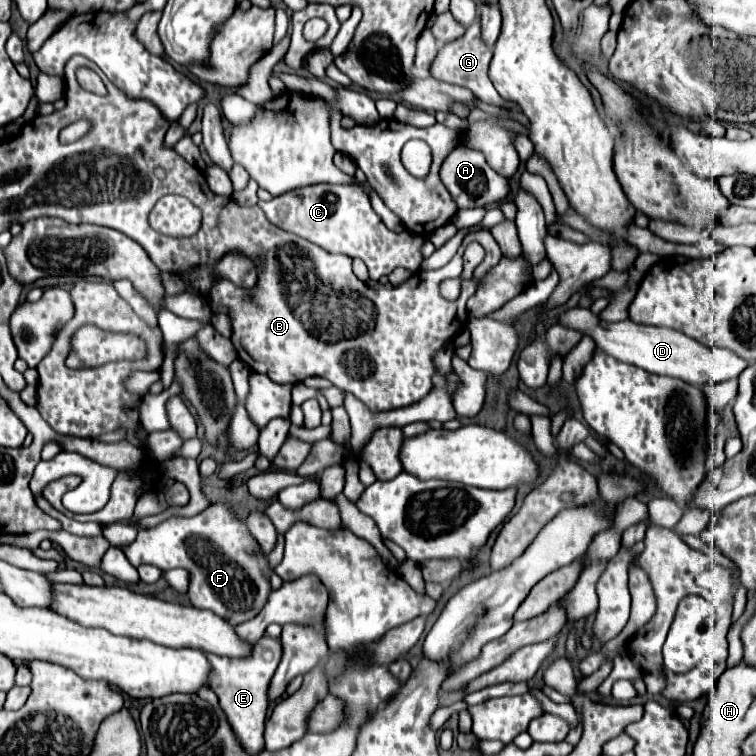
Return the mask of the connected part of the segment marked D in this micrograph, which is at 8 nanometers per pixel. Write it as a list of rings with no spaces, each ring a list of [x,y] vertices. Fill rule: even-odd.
[[[587,308],[567,310],[561,316],[561,324],[575,328],[581,334],[589,334],[595,340],[595,344],[601,346],[601,350],[609,352],[617,360],[635,364],[651,374],[667,374],[667,376],[685,380],[687,384],[697,384],[701,388],[737,378],[749,366],[749,362],[745,358],[741,358],[739,354],[735,354],[727,348],[709,348],[677,330],[645,326],[645,324],[637,324],[633,320],[605,324],[605,322],[597,320],[597,316]]]

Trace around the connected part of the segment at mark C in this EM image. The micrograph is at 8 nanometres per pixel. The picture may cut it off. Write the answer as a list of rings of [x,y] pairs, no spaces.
[[[315,184],[287,192],[269,202],[259,202],[265,216],[281,230],[293,232],[327,252],[345,254],[349,258],[361,258],[369,270],[371,280],[379,280],[383,274],[391,274],[395,268],[403,266],[417,272],[423,262],[421,246],[423,236],[413,236],[403,230],[399,234],[391,232],[381,218],[371,208],[367,192],[361,186],[339,186],[339,184]]]

